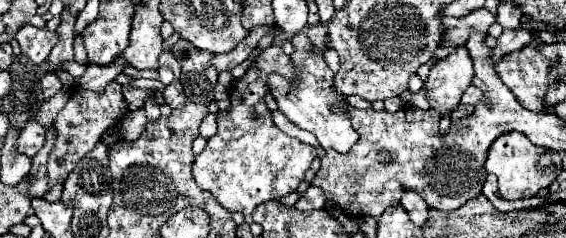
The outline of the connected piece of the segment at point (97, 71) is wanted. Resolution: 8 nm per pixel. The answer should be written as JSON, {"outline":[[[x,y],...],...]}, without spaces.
{"outline":[[[118,56],[114,62],[110,62],[110,66],[88,64],[84,76],[78,80],[78,86],[86,88],[86,90],[102,90],[102,86],[110,84],[126,66],[128,66],[128,62],[122,56]]]}

